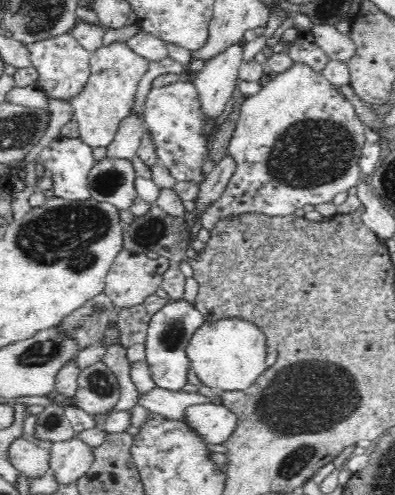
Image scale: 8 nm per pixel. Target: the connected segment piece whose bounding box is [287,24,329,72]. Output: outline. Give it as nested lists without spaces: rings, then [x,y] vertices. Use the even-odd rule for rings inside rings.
[[[298,24],[292,26],[298,30],[298,36],[292,41],[292,46],[288,48],[288,56],[293,59],[295,64],[306,64],[316,72],[321,72],[329,56],[318,46],[314,39],[311,27],[302,28]]]

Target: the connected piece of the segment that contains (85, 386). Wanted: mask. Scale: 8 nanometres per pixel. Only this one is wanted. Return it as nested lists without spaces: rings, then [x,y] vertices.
[[[102,361],[80,371],[76,387],[71,400],[74,407],[93,417],[108,414],[120,398],[119,382]]]

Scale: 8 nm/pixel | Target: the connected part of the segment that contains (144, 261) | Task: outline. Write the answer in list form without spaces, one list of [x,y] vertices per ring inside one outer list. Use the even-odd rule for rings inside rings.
[[[122,246],[106,273],[103,290],[112,299],[117,310],[140,304],[147,296],[161,288],[163,274],[169,266],[170,261],[165,256],[149,257],[142,253],[132,253]]]

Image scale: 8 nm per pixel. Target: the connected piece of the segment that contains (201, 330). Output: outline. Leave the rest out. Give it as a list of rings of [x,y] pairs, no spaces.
[[[234,316],[214,321],[204,320],[184,343],[184,354],[193,379],[198,378],[202,387],[211,388],[217,394],[249,388],[266,368],[268,347],[263,332],[252,323]]]

